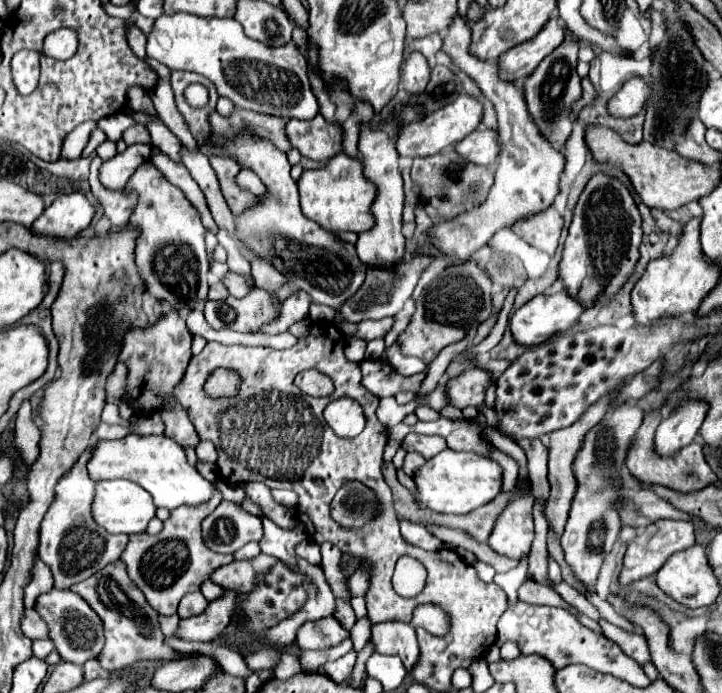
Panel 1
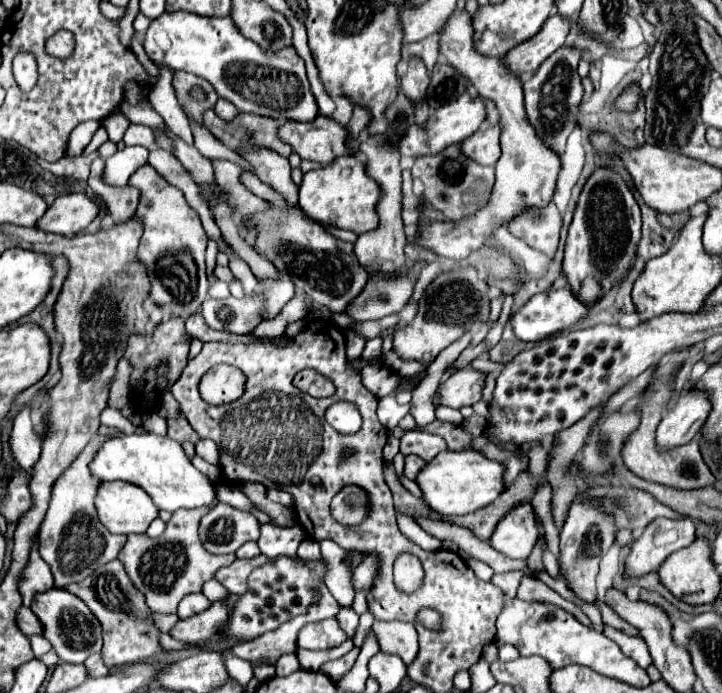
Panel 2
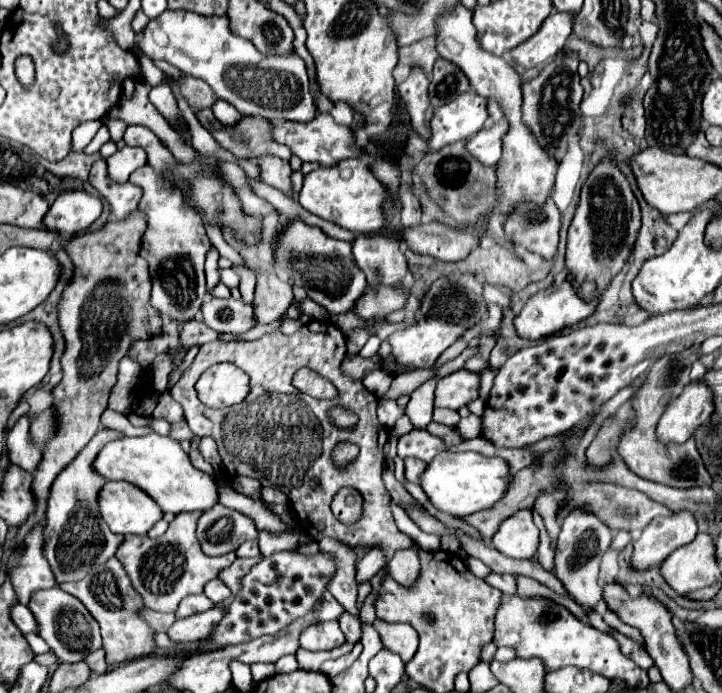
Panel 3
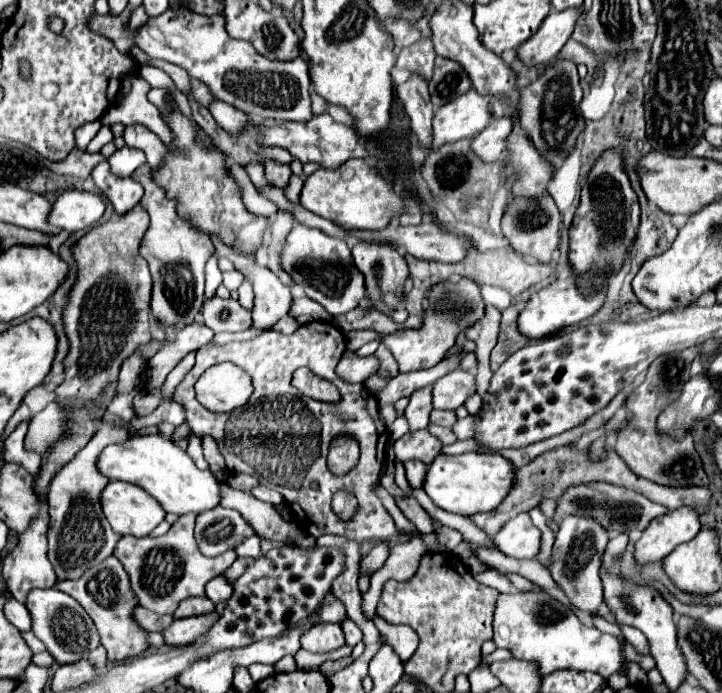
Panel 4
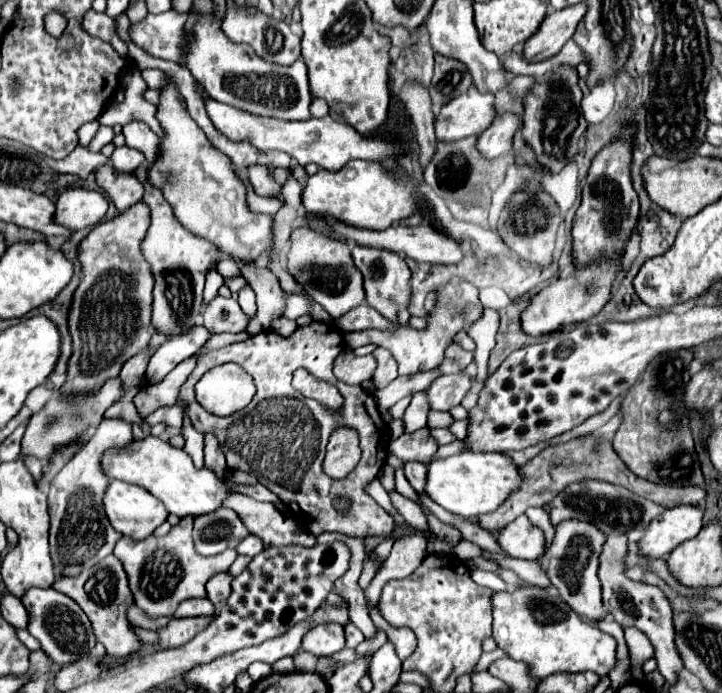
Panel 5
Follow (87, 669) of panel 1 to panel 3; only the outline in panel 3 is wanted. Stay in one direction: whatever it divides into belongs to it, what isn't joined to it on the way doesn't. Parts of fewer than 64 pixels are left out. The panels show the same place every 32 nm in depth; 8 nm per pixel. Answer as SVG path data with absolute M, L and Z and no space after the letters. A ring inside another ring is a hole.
M102 648L96 650L96 652L92 652L92 654L88 654L86 664L90 666L92 674L102 674L102 672L106 672L108 666L106 666L106 662L104 662L104 652L102 652Z

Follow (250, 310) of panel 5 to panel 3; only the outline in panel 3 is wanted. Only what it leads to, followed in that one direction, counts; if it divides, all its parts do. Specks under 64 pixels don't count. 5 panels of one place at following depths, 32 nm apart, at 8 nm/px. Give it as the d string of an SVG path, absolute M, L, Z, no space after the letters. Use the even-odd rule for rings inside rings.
M232 266L236 274L240 276L240 290L242 290L242 300L250 302L254 298L254 288L256 288L256 278L246 266Z

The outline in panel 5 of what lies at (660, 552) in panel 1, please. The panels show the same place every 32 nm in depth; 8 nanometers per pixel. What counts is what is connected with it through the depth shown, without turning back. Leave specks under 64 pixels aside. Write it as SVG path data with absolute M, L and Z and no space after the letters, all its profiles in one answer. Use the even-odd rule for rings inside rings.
M678 506L656 516L644 538L638 542L640 556L664 558L678 544L694 538L702 530L702 510L698 506Z

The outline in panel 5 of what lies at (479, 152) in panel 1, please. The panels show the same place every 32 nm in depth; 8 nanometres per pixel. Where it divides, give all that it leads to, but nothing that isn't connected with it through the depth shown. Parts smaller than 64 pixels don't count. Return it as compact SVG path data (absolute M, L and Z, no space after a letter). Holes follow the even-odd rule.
M506 112L502 116L496 116L494 122L490 124L490 128L486 128L476 140L478 152L482 156L486 156L488 160L506 156L512 148L512 138L518 132L520 124L522 124L522 120L518 114Z

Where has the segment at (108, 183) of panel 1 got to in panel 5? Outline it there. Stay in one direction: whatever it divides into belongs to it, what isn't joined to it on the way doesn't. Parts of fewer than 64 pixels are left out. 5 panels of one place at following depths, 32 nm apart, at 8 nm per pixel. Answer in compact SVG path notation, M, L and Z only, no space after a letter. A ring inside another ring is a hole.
M122 146L122 148L116 148L114 154L110 156L110 164L116 172L120 174L130 174L134 172L138 166L142 166L146 162L144 154L136 148L128 148L128 146Z

